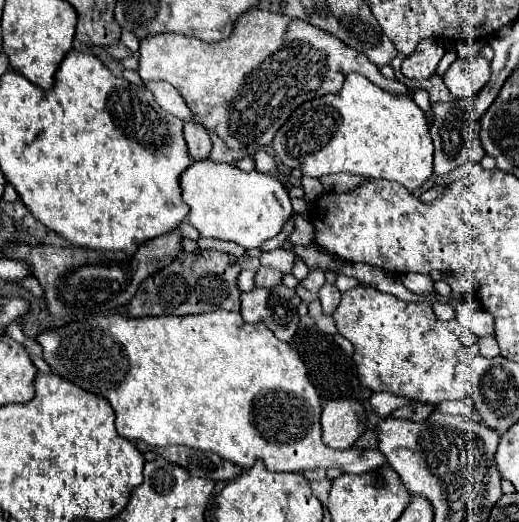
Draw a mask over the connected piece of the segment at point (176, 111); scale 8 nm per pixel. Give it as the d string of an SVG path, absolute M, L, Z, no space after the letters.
M142 83L142 85L146 85L154 93L154 97L162 105L162 109L166 109L168 113L180 117L182 121L192 119L192 113L188 109L188 105L184 103L180 93L170 83Z

